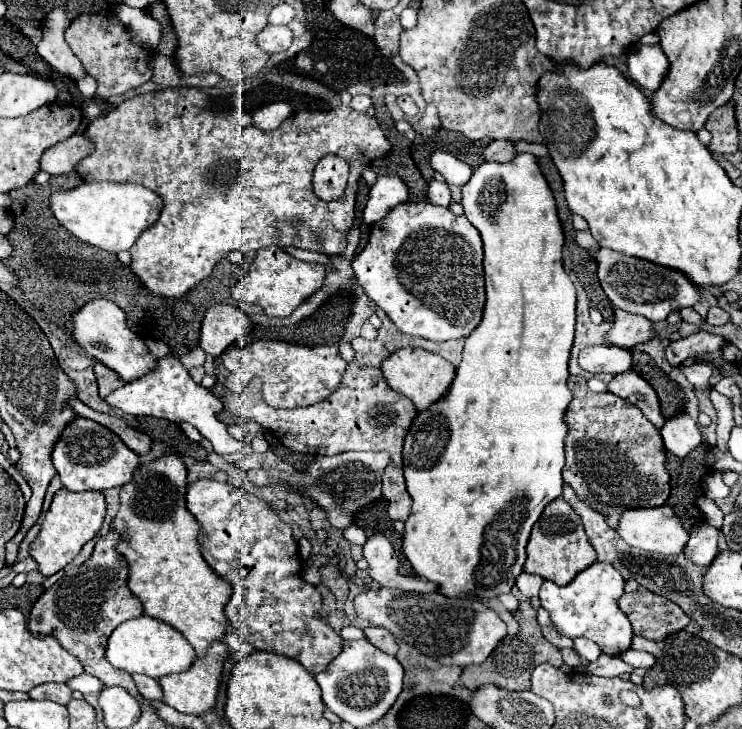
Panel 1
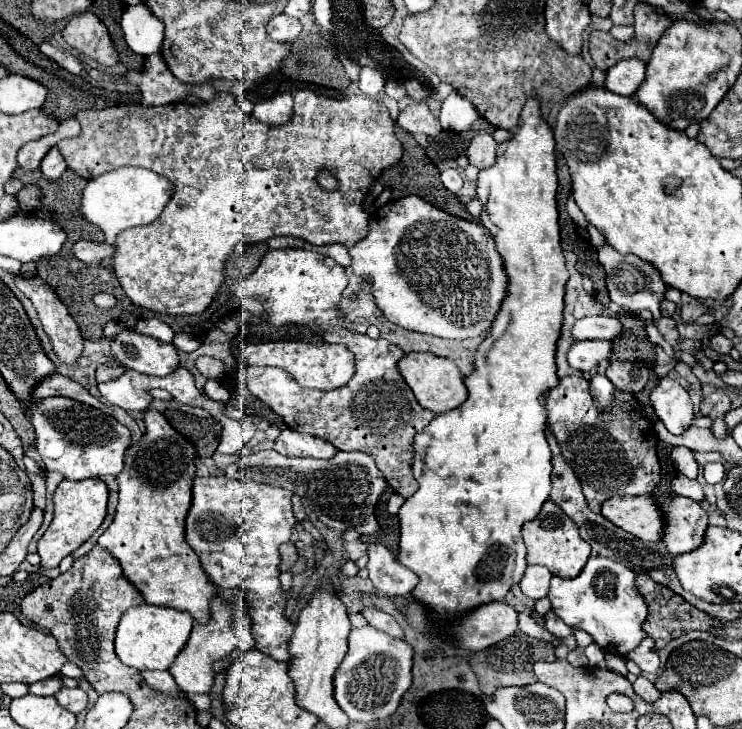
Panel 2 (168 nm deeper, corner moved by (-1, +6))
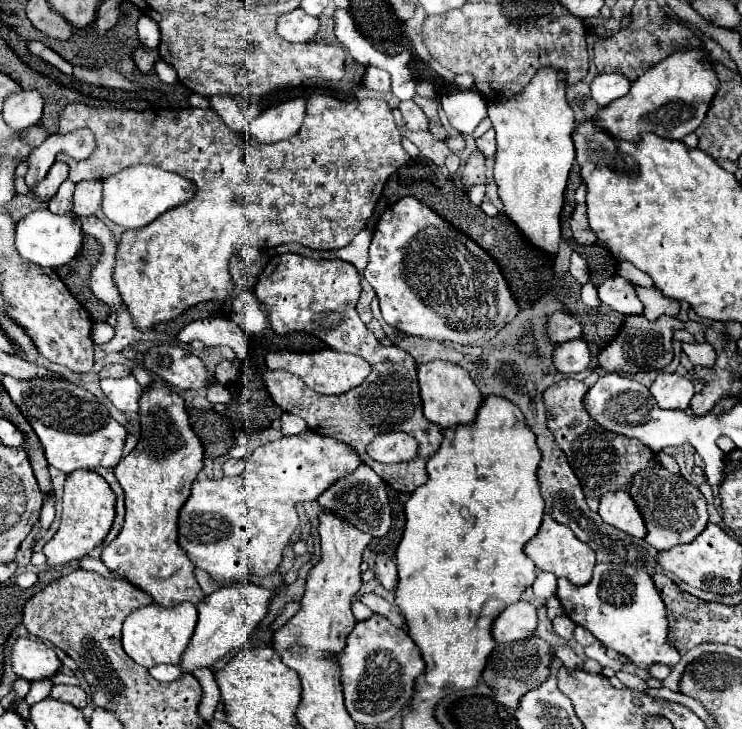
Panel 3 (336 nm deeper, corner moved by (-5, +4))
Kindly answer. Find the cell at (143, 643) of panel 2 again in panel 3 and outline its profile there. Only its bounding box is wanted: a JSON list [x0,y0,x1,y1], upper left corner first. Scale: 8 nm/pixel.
[123,602,197,668]

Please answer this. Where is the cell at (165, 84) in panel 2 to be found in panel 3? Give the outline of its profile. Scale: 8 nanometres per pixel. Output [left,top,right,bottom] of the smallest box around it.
[209,94,247,132]

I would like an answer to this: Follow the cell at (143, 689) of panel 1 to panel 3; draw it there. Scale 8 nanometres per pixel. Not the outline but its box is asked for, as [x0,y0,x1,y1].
[149,664,181,682]

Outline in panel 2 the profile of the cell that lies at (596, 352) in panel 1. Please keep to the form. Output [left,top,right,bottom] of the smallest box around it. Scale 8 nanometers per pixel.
[567,340,611,372]

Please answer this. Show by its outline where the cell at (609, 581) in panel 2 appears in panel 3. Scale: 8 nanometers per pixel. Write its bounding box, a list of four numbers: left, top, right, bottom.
[557,564,681,668]

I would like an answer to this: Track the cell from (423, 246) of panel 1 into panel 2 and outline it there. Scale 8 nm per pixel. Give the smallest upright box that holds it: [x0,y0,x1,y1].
[351,196,507,338]

